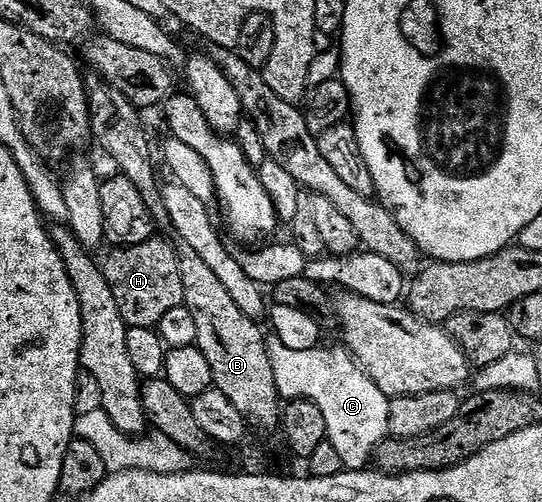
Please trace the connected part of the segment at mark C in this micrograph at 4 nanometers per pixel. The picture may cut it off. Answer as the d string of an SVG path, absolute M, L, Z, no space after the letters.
M273 338L270 350L274 381L281 400L309 399L322 409L322 417L326 417L326 441L342 457L344 470L362 471L373 462L377 445L388 435L390 399L353 359L351 351L340 347L321 345L299 351L286 349L282 341Z

